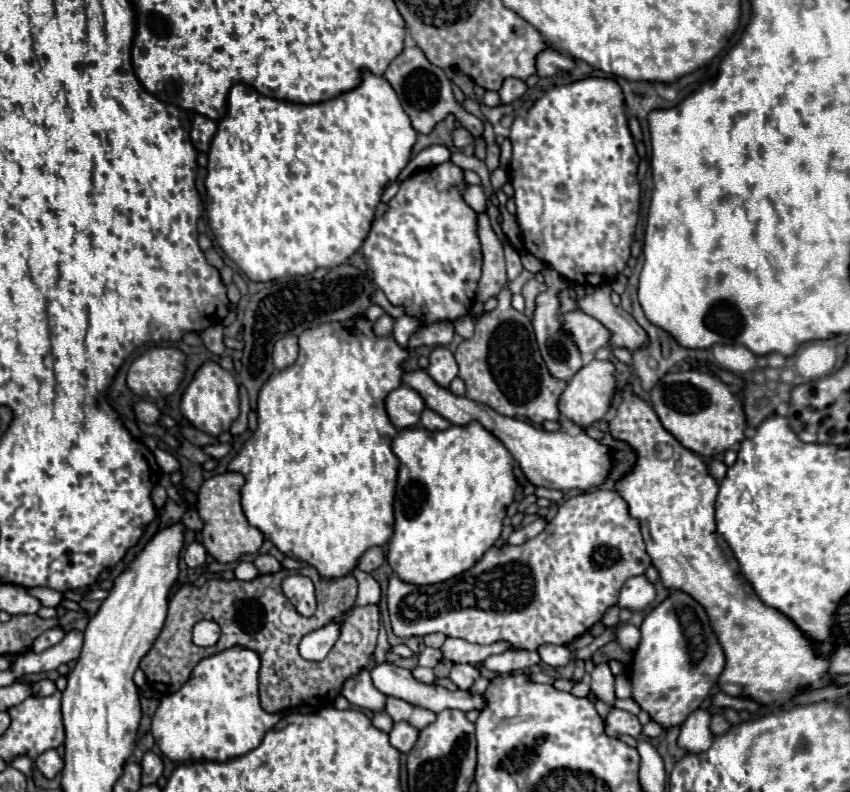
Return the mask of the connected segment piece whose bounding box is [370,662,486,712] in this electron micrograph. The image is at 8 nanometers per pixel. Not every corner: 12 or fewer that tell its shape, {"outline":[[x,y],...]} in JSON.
{"outline":[[390,662],[370,672],[374,686],[414,706],[466,712],[486,704],[466,690],[422,684]]}

